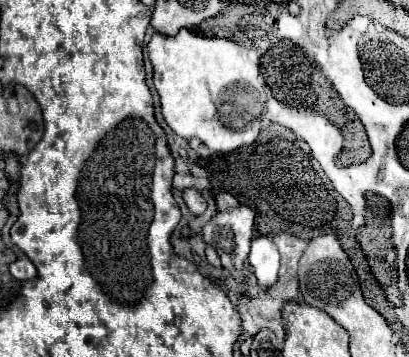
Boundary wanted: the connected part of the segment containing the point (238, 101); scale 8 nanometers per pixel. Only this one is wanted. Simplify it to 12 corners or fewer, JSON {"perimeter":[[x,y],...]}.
{"perimeter":[[153,33],[167,125],[219,153],[249,145],[271,89],[249,49]]}

